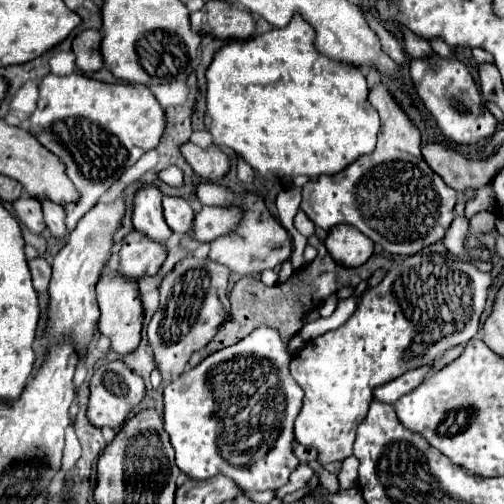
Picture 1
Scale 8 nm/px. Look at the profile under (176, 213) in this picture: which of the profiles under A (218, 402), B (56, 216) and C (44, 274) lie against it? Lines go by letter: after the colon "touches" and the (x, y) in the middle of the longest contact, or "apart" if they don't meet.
A: apart
B: apart
C: apart

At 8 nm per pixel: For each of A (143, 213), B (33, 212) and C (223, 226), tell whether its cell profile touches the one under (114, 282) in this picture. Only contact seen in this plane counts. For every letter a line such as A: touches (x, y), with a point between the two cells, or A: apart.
A: apart
B: apart
C: apart

